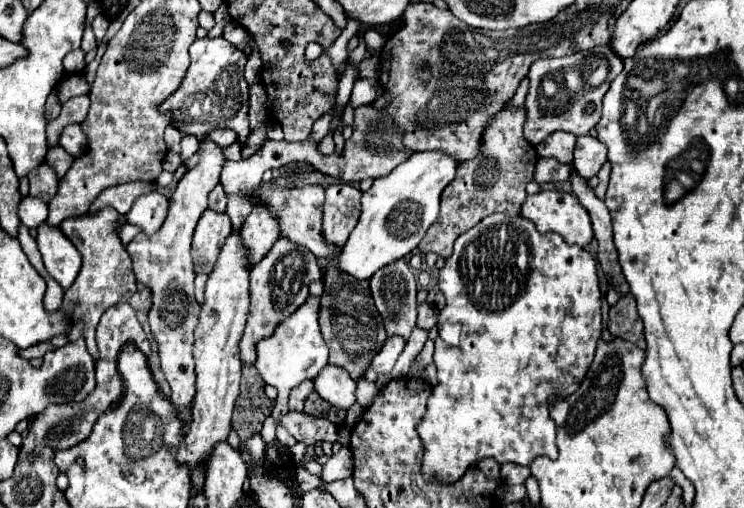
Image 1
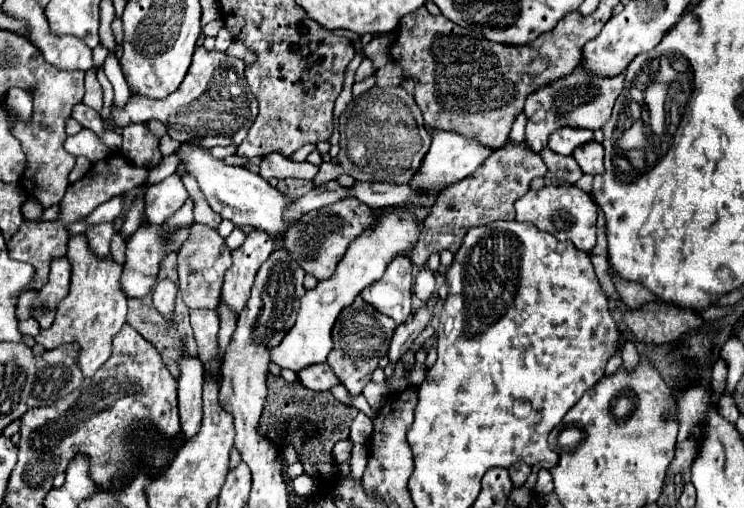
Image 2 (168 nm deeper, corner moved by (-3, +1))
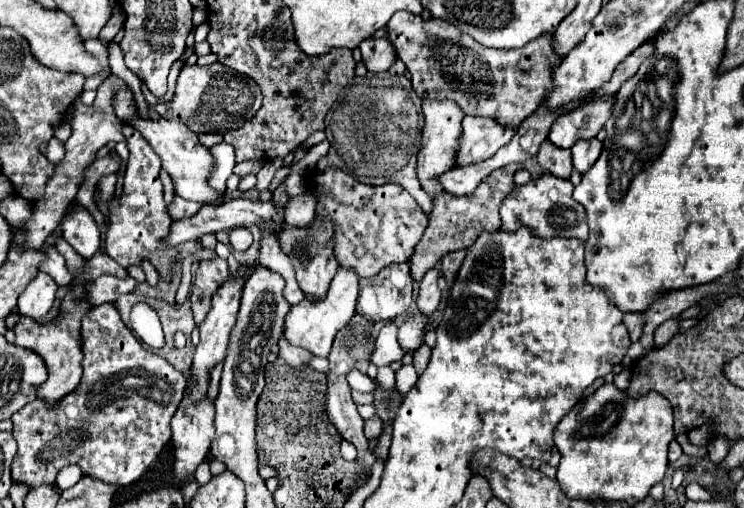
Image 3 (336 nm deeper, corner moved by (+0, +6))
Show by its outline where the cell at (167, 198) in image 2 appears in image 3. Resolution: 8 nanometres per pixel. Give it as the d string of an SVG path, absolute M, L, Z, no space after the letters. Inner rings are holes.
M173 196L173 202L167 206L167 212L169 212L169 216L173 220L179 220L179 218L193 216L199 208L201 208L201 204L193 202L193 200L185 200L181 196Z

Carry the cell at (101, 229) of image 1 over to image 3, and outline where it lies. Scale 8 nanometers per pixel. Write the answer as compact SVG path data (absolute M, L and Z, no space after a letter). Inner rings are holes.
M59 238L57 244L55 244L57 252L65 258L67 262L67 270L69 274L73 276L73 282L69 284L69 290L67 294L61 298L61 304L59 304L59 312L57 316L51 320L51 322L37 322L29 316L21 316L17 310L17 324L15 324L15 334L17 334L17 340L15 344L17 346L23 346L23 348L29 348L33 352L37 352L43 360L45 360L45 366L49 370L49 378L47 382L41 386L39 390L39 398L43 400L49 400L51 404L61 400L65 394L73 392L81 380L81 374L83 374L83 368L81 368L81 360L83 360L83 352L81 352L81 316L85 316L85 312L91 312L95 306L85 298L87 290L85 290L85 284L89 280L83 278L83 272L87 268L87 258L83 258L81 254L77 254L65 238Z

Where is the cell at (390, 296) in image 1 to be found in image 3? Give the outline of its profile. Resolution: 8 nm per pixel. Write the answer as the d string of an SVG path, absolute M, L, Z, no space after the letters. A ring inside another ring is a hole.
M389 264L377 276L359 280L357 312L371 322L393 320L405 314L413 300L409 264Z

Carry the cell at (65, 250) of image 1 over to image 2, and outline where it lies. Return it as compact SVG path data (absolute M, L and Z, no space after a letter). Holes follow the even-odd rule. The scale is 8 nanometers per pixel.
M62 257L60 261L52 261L48 283L38 291L38 297L34 297L30 305L32 317L42 329L48 329L54 323L58 303L68 295L68 277L68 259Z

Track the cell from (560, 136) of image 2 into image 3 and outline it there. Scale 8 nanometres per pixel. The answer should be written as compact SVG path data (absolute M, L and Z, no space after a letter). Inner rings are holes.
M597 98L587 102L579 110L567 112L559 120L555 120L549 132L549 140L559 148L571 148L577 140L595 138L611 114L613 102L615 98Z

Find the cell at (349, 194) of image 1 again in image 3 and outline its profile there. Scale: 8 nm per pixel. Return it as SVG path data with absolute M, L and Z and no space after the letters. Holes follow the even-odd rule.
M315 216L307 228L285 224L279 230L281 250L291 258L291 264L295 266L295 272L297 272L297 282L305 292L305 296L309 298L323 298L325 292L329 290L331 278L339 268L339 262L333 256L333 234L335 234L333 220L329 220L329 216Z

